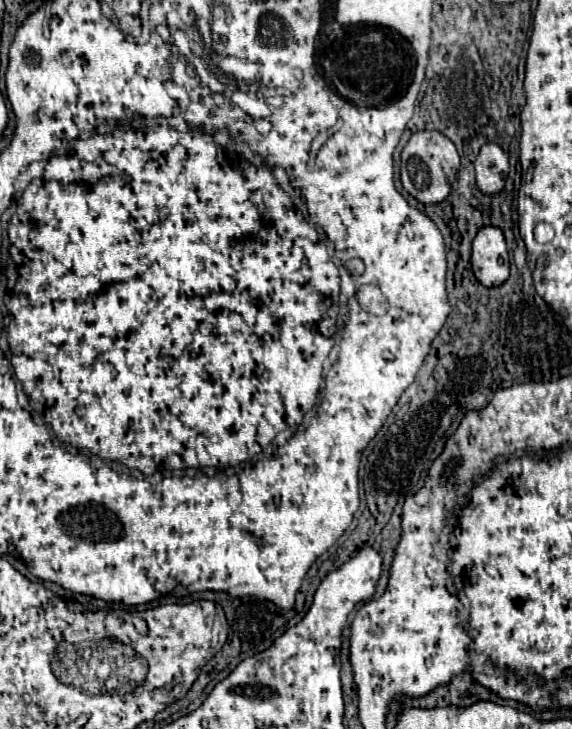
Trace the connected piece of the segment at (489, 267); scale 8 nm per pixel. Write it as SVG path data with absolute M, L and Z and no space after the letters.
M500 228L478 230L472 242L472 270L484 286L500 286L509 277L509 252Z

